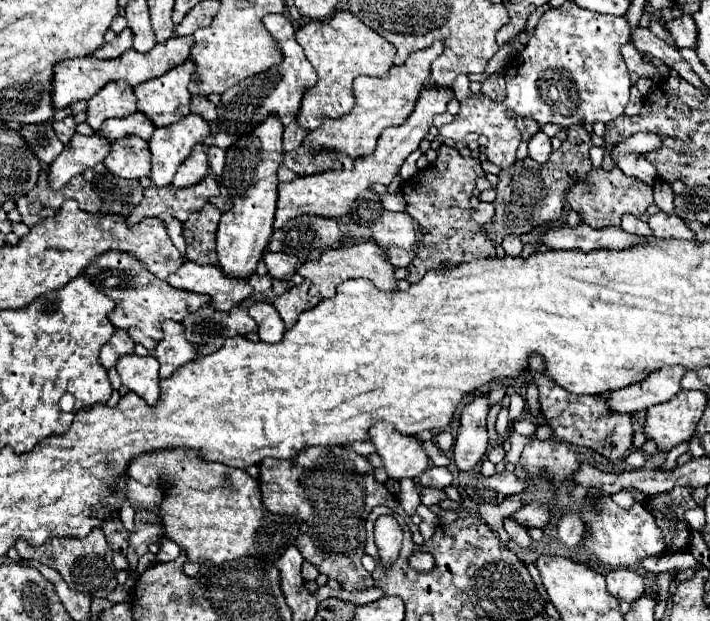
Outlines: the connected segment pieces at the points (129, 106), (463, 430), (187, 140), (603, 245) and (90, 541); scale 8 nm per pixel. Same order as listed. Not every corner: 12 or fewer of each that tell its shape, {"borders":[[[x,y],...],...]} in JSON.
{"borders":[[[124,80],[106,84],[88,100],[88,124],[136,112],[134,90]],[[488,394],[464,404],[454,440],[458,470],[472,470],[488,452]],[[200,114],[160,126],[150,138],[156,186],[210,134]],[[588,224],[542,234],[548,248],[592,252],[640,246],[646,238],[618,226]],[[102,528],[86,538],[16,540],[24,560],[62,574],[72,590],[106,598],[116,588]]]}

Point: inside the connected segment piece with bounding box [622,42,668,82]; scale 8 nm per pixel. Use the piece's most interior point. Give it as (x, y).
(638, 68)

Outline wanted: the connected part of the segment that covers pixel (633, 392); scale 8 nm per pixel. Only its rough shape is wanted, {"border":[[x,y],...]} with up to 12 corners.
{"border":[[684,366],[660,368],[610,392],[608,408],[630,414],[680,392]]}

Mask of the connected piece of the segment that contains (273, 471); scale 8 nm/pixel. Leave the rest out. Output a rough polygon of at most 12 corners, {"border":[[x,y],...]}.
{"border":[[346,446],[260,462],[262,504],[342,590],[364,570],[370,504],[388,500]]}

